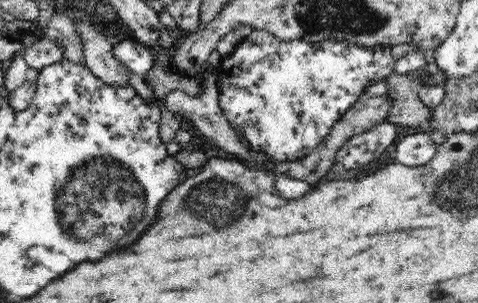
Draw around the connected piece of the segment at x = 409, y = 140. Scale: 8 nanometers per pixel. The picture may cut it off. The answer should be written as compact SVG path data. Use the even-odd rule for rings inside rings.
M425 132L405 136L395 147L395 162L407 167L423 165L434 157L436 146Z

